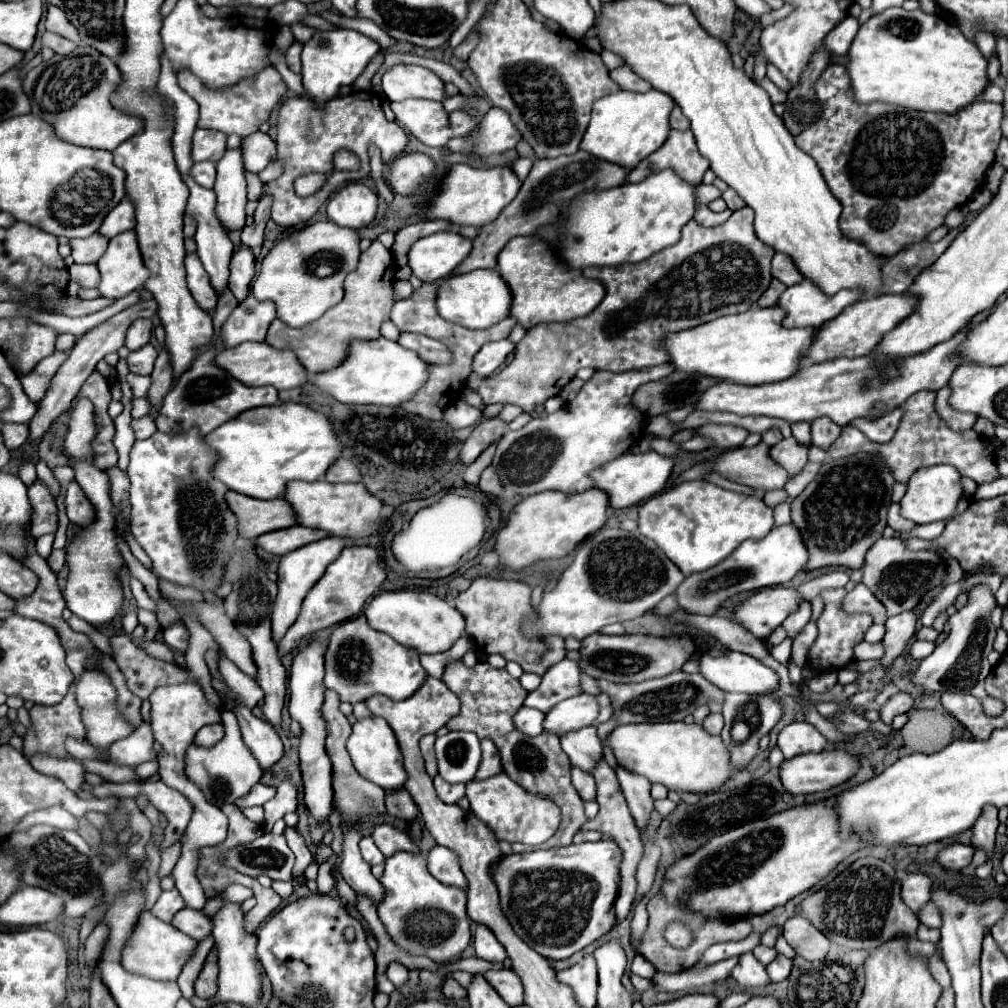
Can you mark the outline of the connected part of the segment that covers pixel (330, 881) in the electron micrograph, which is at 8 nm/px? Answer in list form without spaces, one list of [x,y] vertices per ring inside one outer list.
[[[324,862],[318,870],[318,892],[320,894],[326,894],[326,892],[332,892],[336,888],[336,878],[334,878],[334,866],[330,862]]]

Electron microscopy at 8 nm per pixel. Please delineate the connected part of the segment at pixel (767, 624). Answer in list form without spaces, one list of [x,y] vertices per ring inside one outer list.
[[[762,588],[734,606],[732,614],[738,624],[758,636],[768,636],[784,618],[794,612],[802,596],[790,588]]]

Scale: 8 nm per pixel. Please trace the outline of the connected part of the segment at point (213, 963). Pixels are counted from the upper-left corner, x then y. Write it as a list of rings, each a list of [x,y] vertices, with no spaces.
[[[212,948],[204,962],[204,968],[196,980],[196,996],[212,998],[216,992],[218,992],[218,952],[216,952],[216,948]]]

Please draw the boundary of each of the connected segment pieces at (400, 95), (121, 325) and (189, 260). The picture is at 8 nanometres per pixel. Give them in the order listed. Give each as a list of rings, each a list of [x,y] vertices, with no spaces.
[[[394,66],[382,76],[384,96],[390,102],[400,102],[408,98],[426,98],[444,102],[444,82],[424,66]]]
[[[140,300],[138,304],[130,306],[128,310],[124,310],[124,312],[120,312],[120,314],[112,316],[112,320],[106,320],[106,322],[100,324],[98,328],[86,332],[86,334],[76,342],[76,346],[72,348],[72,352],[70,352],[70,356],[66,358],[66,362],[58,368],[56,376],[52,378],[52,384],[50,384],[46,396],[42,398],[40,408],[38,408],[36,416],[34,416],[34,420],[30,420],[30,424],[28,424],[28,426],[30,426],[30,438],[42,438],[42,436],[48,432],[50,422],[52,422],[54,418],[58,418],[60,414],[64,414],[66,410],[70,410],[74,396],[80,392],[80,388],[82,388],[82,384],[86,382],[86,378],[94,372],[96,364],[98,364],[106,354],[118,352],[120,346],[124,346],[122,342],[124,342],[124,338],[126,338],[126,330],[128,330],[128,326],[130,326],[136,318],[154,318],[154,316],[158,316],[158,304],[156,304],[154,300]]]
[[[196,254],[186,256],[186,278],[188,278],[188,288],[194,296],[194,300],[204,308],[204,310],[212,310],[218,302],[218,294],[212,288],[210,280],[208,280],[208,272],[204,270],[202,262],[198,260]]]

